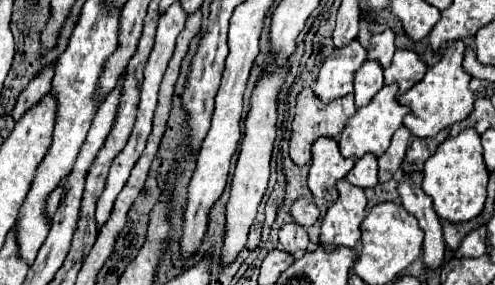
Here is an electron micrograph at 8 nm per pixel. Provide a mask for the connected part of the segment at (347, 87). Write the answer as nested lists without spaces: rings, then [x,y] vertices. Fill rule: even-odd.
[[[357,40],[345,48],[333,50],[333,54],[321,66],[317,82],[313,86],[317,98],[321,102],[333,102],[335,98],[351,94],[355,72],[363,66],[365,60],[367,50]]]

